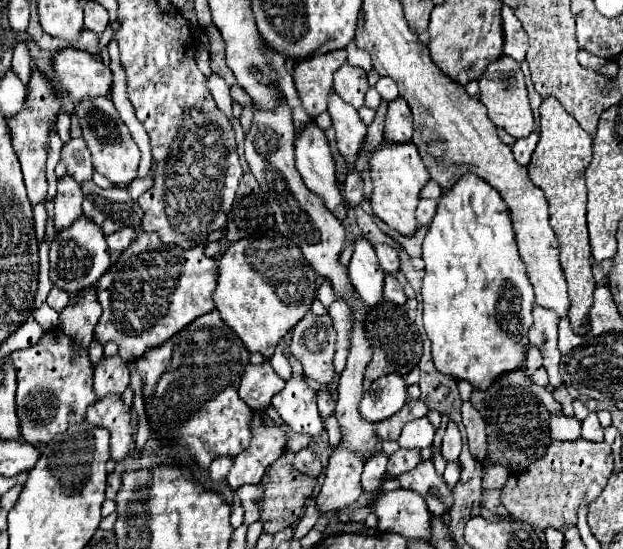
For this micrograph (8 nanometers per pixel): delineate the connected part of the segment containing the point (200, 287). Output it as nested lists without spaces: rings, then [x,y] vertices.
[[[141,232],[139,238],[121,252],[111,270],[103,274],[97,284],[97,302],[103,308],[103,314],[95,326],[95,342],[105,346],[107,342],[115,342],[119,346],[119,356],[123,362],[131,362],[141,358],[147,350],[161,346],[177,330],[183,330],[195,318],[211,312],[215,308],[213,292],[215,292],[215,262],[203,254],[203,248],[195,250],[179,250],[179,246],[167,246],[159,240],[157,234]]]

